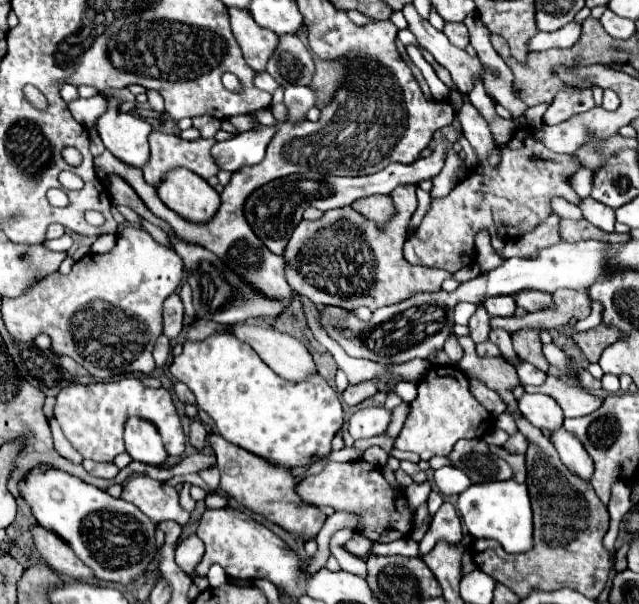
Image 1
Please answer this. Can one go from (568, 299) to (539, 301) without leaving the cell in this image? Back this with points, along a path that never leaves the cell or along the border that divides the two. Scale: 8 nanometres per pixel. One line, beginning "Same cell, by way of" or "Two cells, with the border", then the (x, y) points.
Two cells, with the border (528, 312), (541, 312), (553, 308), (554, 301), (552, 294)

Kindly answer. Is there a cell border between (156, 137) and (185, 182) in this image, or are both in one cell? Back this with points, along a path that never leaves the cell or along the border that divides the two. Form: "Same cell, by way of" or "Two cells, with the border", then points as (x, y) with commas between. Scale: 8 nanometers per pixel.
Two cells, with the border (156, 188), (175, 169), (192, 171), (195, 175), (207, 180)

